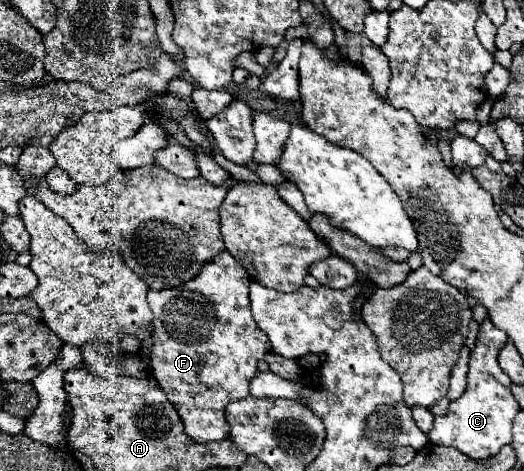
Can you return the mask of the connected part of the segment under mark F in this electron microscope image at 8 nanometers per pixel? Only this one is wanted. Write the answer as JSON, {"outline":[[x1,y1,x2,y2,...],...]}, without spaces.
{"outline":[[224,250,192,280,166,290,148,290,154,314,152,374,178,410,186,434,196,442,228,438,226,406,250,396,250,378,256,376,258,362,272,348,250,312,248,286,246,270]]}

